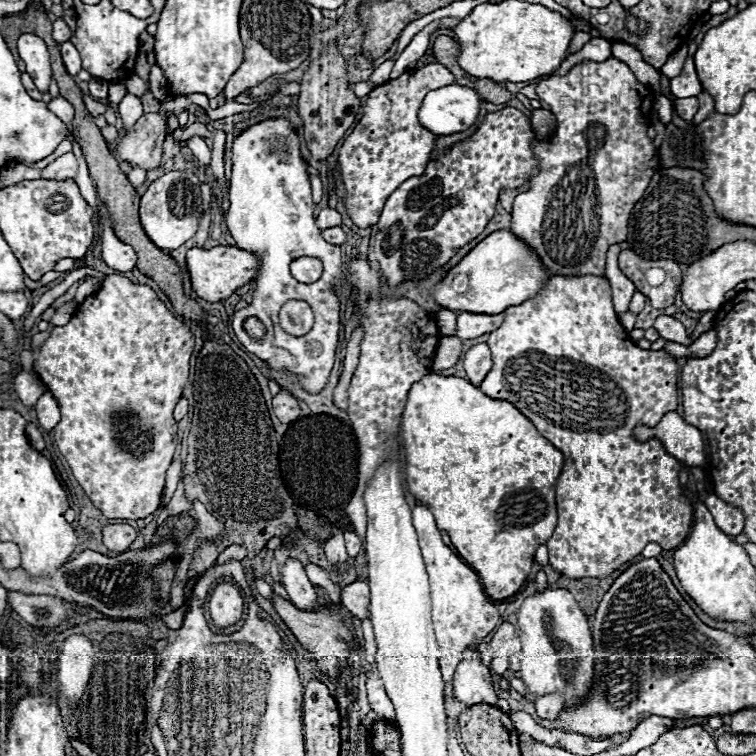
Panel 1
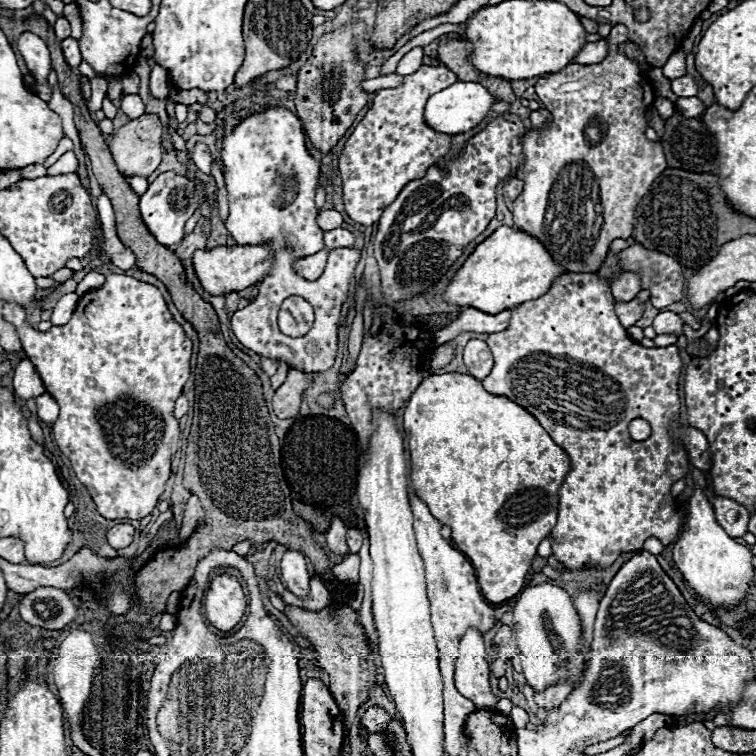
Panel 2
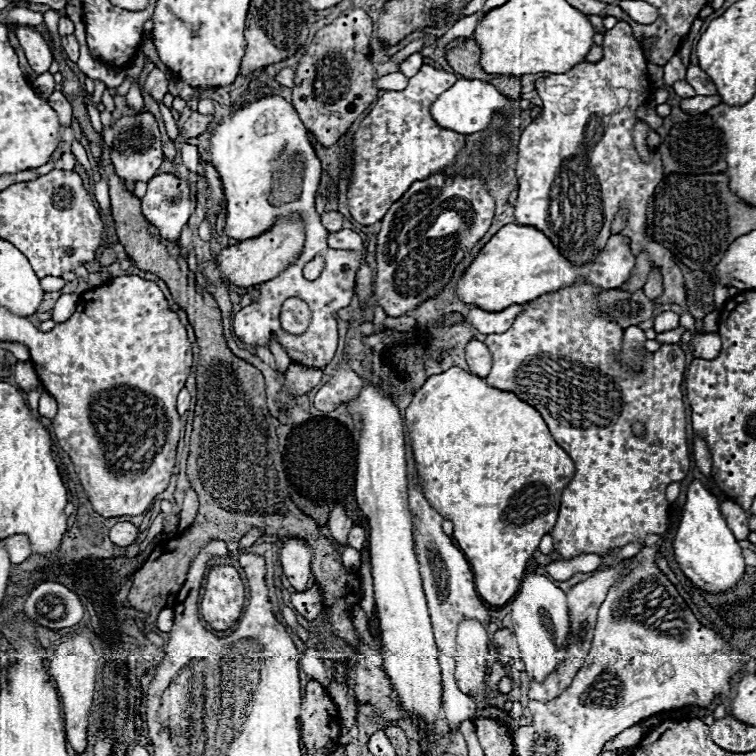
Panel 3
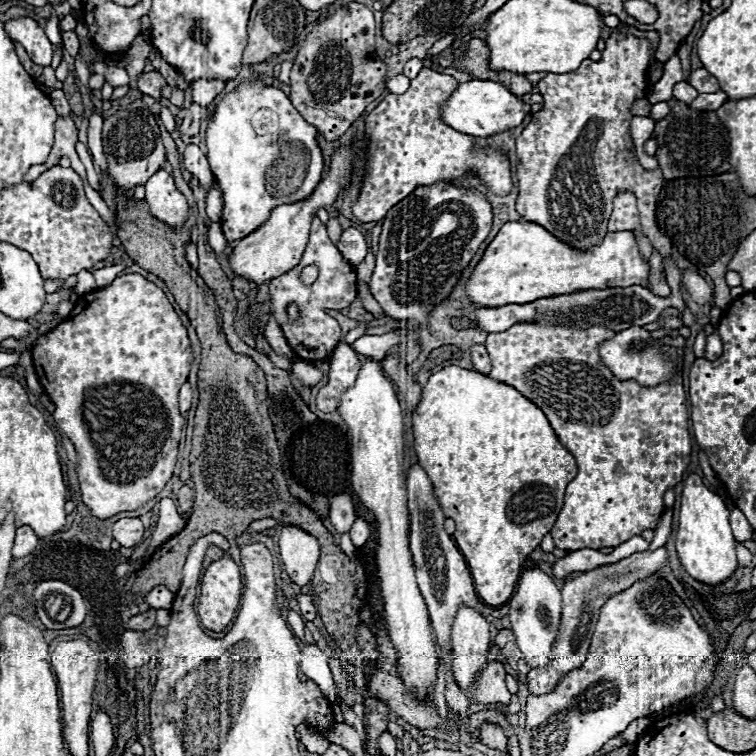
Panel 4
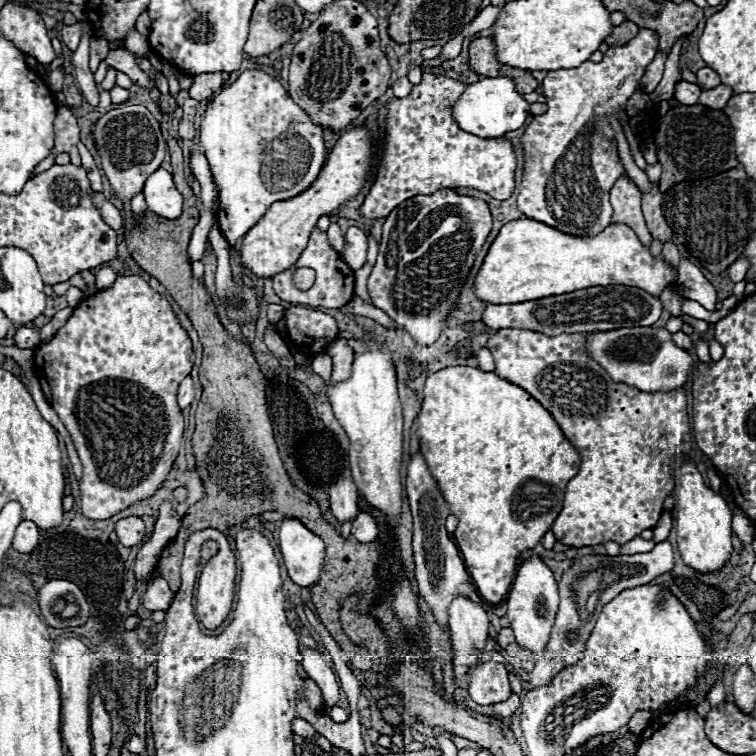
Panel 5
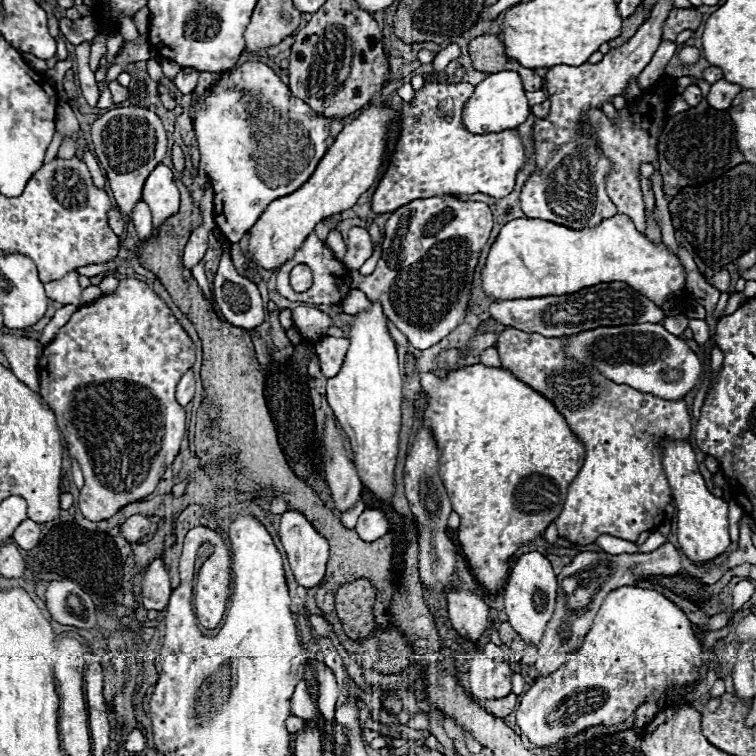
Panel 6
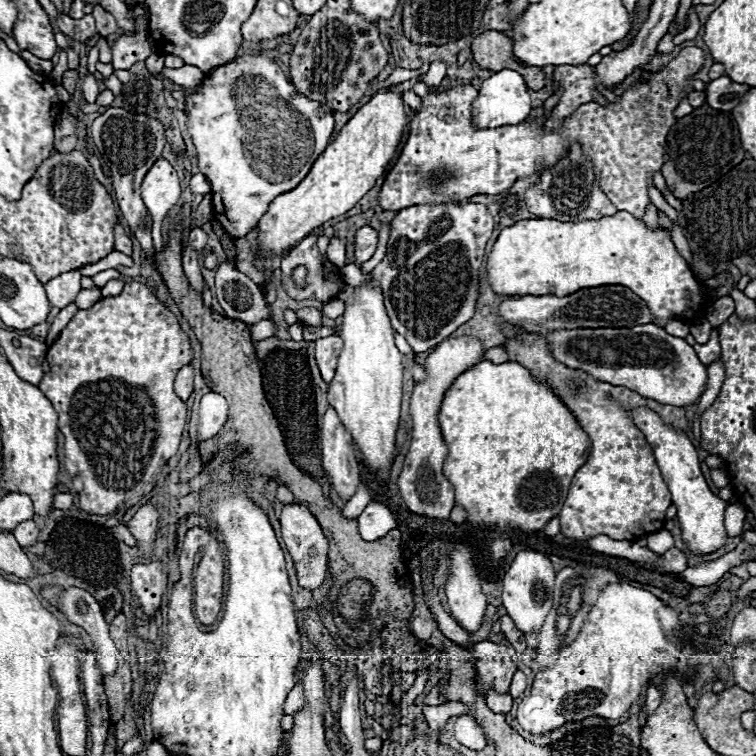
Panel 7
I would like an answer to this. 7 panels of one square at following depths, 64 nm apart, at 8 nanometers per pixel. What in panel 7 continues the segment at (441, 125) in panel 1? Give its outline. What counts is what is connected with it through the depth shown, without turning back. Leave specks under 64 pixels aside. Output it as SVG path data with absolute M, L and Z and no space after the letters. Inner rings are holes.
M500 70L482 82L476 100L472 102L472 124L476 128L516 126L528 118L530 110L532 106L524 78L514 70Z

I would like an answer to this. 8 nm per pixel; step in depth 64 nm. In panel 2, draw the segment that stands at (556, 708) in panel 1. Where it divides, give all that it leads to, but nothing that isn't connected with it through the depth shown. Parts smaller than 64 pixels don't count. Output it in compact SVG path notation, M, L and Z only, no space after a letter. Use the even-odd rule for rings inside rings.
M570 682L568 684L556 684L544 692L536 692L534 702L538 708L550 712L552 708L558 708L566 700L568 694L570 694Z

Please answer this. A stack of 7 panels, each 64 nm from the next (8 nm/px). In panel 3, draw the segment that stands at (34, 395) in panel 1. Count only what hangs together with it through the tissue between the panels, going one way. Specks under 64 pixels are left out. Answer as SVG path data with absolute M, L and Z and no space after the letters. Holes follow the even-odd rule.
M18 362L18 364L14 366L14 378L16 378L18 388L20 388L24 394L28 394L30 390L40 388L40 380L38 380L38 376L36 376L36 372L34 372L34 366L32 366L30 362Z

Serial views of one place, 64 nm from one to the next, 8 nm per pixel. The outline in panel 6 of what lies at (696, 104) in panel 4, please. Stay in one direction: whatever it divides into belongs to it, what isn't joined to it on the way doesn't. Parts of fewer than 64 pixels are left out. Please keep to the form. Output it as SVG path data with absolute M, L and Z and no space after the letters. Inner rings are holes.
M718 80L716 84L712 84L712 88L706 96L706 102L716 110L726 110L726 108L730 108L732 100L740 94L740 90L742 88L736 84L730 84L726 80Z

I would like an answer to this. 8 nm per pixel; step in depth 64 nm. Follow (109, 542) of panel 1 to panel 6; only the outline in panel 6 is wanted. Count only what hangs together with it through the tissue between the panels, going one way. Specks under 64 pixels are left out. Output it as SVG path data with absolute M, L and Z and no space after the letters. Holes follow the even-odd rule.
M136 514L136 516L130 516L124 524L120 524L120 534L124 536L126 542L140 542L148 534L148 528L150 528L148 518L142 514Z

